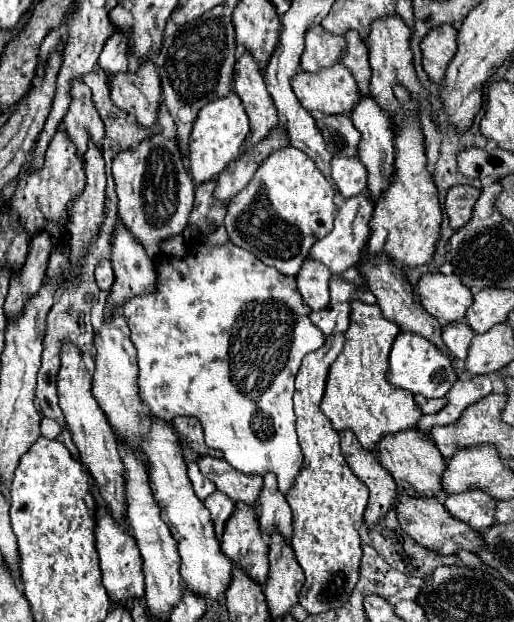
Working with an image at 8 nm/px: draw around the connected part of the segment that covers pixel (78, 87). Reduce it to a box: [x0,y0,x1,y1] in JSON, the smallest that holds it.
[63,80,103,162]

